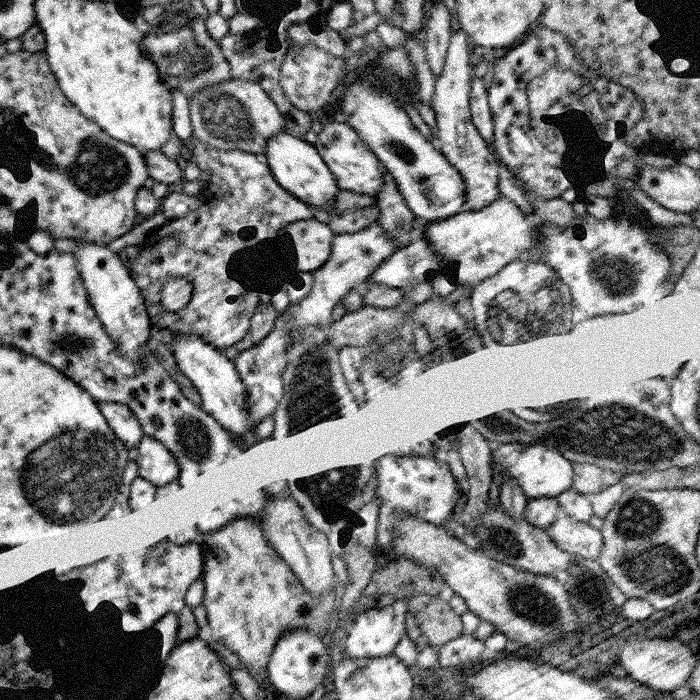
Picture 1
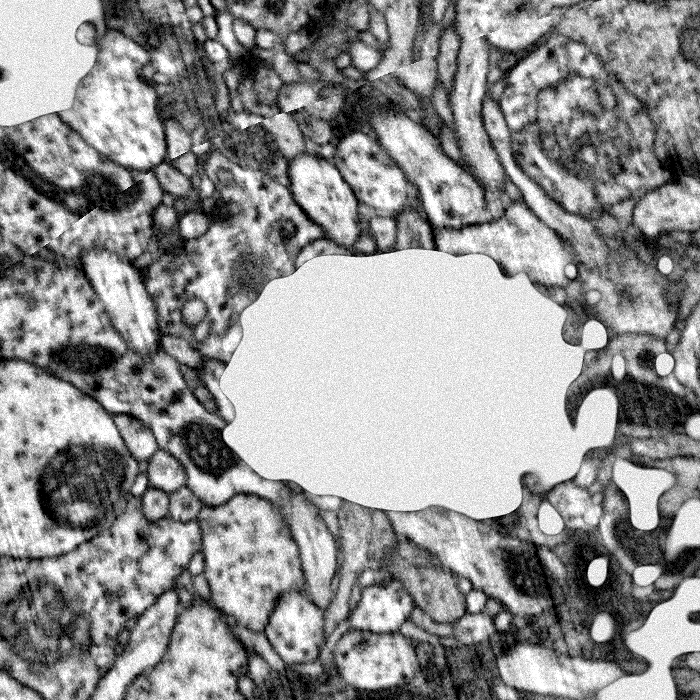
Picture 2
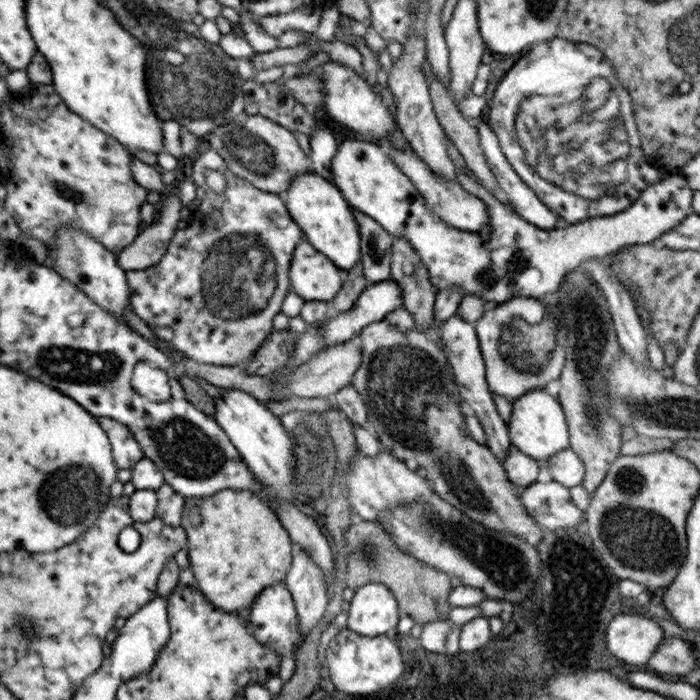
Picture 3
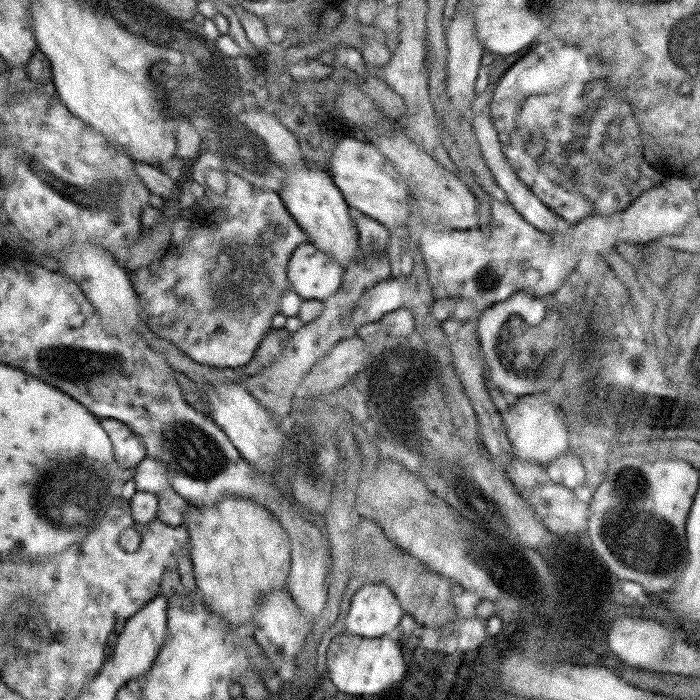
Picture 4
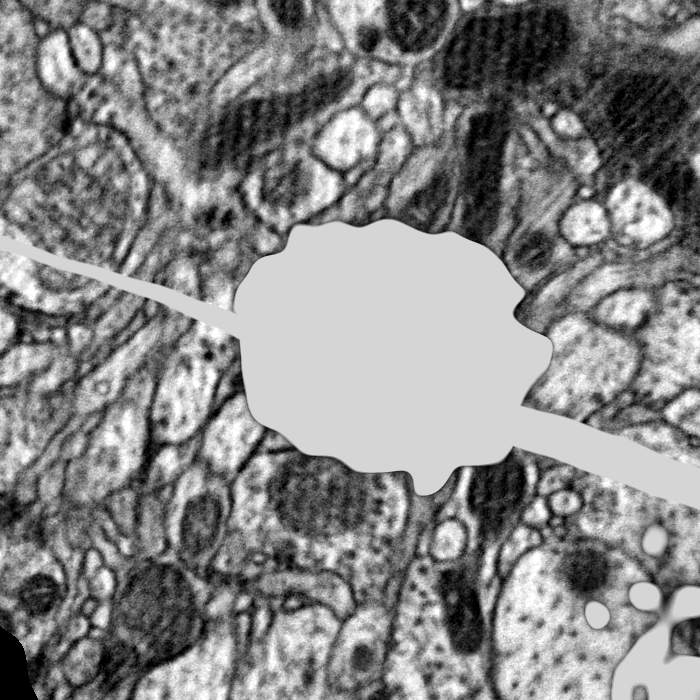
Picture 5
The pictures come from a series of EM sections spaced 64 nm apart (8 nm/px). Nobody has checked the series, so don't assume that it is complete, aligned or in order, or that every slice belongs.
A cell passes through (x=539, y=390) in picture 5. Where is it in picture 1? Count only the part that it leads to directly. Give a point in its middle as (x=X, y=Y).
(x=252, y=598)

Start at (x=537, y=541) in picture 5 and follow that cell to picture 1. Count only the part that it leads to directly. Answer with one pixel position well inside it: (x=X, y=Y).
(x=120, y=418)

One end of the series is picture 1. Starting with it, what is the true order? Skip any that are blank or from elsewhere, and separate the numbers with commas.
1, 2, 4, 3, 5

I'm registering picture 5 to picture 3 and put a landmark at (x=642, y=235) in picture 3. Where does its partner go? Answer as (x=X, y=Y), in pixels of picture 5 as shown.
(x=139, y=107)

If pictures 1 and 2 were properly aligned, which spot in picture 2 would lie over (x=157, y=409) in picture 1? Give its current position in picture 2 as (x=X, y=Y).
(x=172, y=419)

